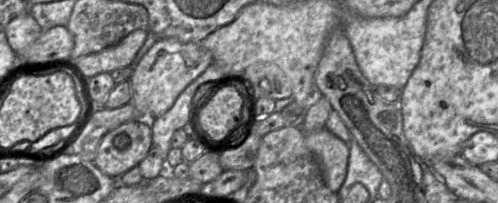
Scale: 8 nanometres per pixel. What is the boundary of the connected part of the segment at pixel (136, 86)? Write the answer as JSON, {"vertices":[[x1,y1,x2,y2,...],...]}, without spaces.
{"vertices":[[158,39,141,61,133,67,129,79,132,87,131,103,141,117,154,119,167,112,183,90,198,78,213,62,213,55,200,43,183,43,176,39]]}

